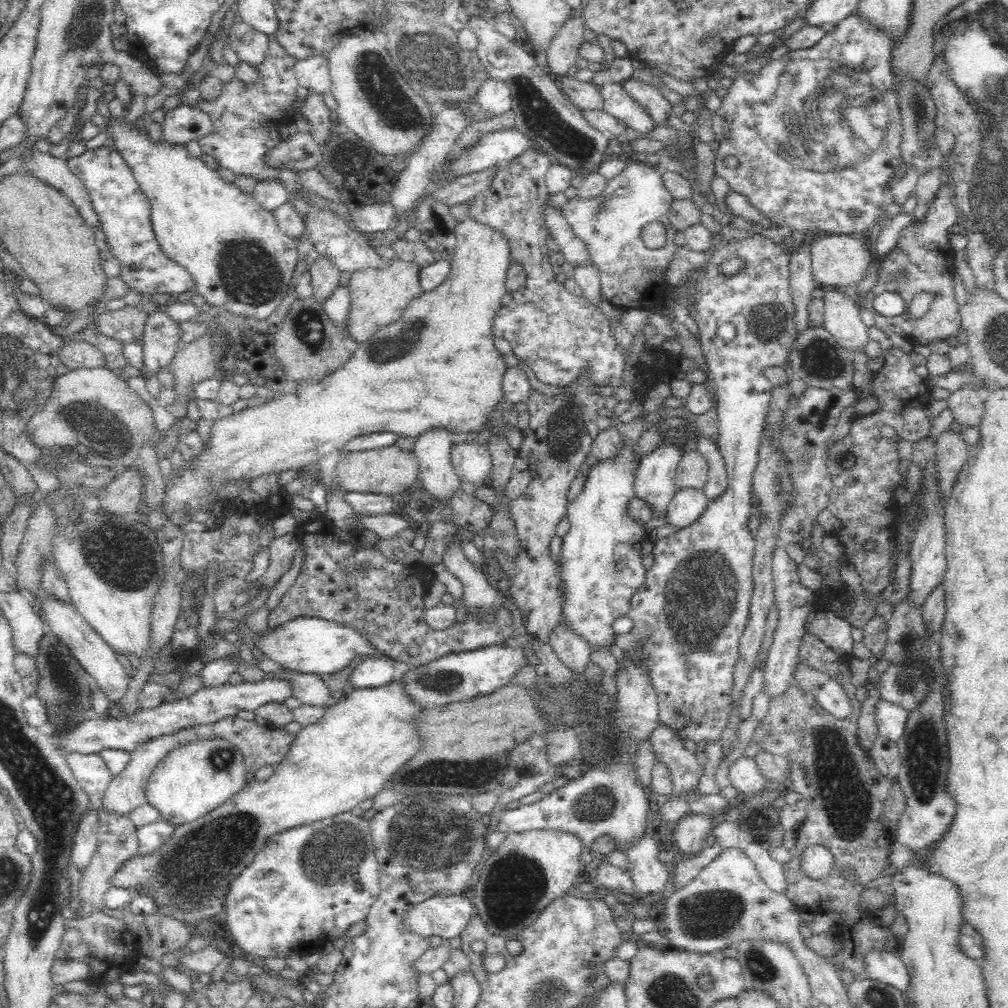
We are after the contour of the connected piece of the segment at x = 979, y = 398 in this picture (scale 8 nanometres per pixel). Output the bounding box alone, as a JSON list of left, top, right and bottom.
[946,388,985,432]

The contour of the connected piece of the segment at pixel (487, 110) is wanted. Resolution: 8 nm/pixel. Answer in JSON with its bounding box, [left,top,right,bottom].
[476,78,511,119]

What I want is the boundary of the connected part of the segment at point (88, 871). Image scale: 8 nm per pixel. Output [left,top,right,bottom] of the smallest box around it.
[78,811,140,909]

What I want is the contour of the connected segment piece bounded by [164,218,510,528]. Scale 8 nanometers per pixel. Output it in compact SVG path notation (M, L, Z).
M467 218L464 222L456 224L455 227L455 253L454 260L451 262L451 272L448 279L435 290L424 292L422 295L413 298L408 304L408 308L398 320L387 324L385 327L379 328L369 339L357 345L357 348L352 351L350 360L334 372L333 375L326 376L322 382L318 384L304 384L300 388L290 387L287 392L282 392L281 395L275 393L275 397L267 398L262 405L247 407L246 409L220 418L213 422L210 440L204 442L204 454L198 456L198 460L190 466L187 470L182 466L182 476L173 476L166 485L166 496L164 496L164 513L170 517L170 520L179 527L192 522L193 516L200 512L201 506L205 505L213 496L212 490L220 488L224 482L233 482L233 480L252 480L259 474L266 474L271 472L281 473L286 470L298 471L308 463L315 461L323 456L326 456L336 450L340 450L346 442L355 436L363 434L370 434L372 432L393 432L404 438L418 438L418 436L425 435L430 431L446 431L454 439L465 439L468 434L480 434L480 432L488 431L488 426L492 426L494 416L500 412L502 402L504 402L504 376L506 370L509 368L506 365L504 357L494 346L495 336L492 332L492 324L494 318L498 314L501 307L501 298L506 294L506 270L508 270L509 262L509 248L506 241L499 235L498 232L492 230L490 227L480 225L474 220Z

